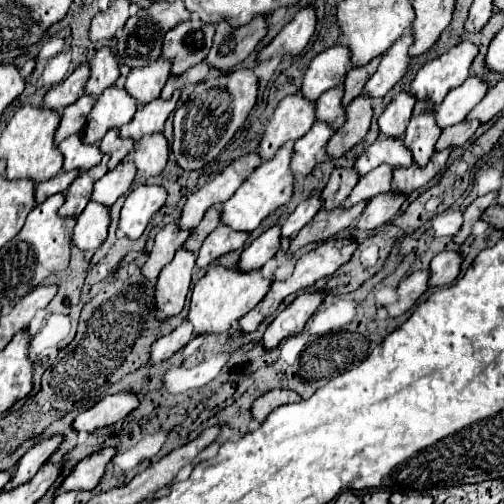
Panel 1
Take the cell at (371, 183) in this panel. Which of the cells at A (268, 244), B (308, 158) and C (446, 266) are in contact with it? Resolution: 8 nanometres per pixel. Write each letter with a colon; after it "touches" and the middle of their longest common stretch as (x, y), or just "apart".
A: apart
B: apart
C: apart

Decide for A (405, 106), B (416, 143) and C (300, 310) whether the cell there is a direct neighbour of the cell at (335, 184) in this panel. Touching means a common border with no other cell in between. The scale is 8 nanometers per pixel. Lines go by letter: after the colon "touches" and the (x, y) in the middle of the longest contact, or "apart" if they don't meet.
A: apart
B: apart
C: apart

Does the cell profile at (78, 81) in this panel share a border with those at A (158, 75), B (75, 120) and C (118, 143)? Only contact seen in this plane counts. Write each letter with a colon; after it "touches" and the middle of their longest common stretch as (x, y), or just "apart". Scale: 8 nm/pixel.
A: apart
B: touches (73, 102)
C: apart

